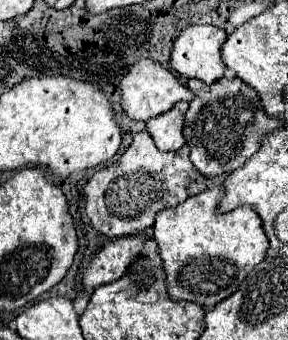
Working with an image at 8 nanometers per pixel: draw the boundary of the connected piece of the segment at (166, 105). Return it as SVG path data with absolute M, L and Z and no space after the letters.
M140 60L134 66L130 66L130 70L126 72L126 76L120 82L122 88L122 108L124 112L134 118L134 120L148 120L154 118L166 110L170 110L170 106L174 106L180 100L194 100L194 94L190 92L188 86L184 86L180 82L180 78L168 70L164 64L156 62L156 60Z

